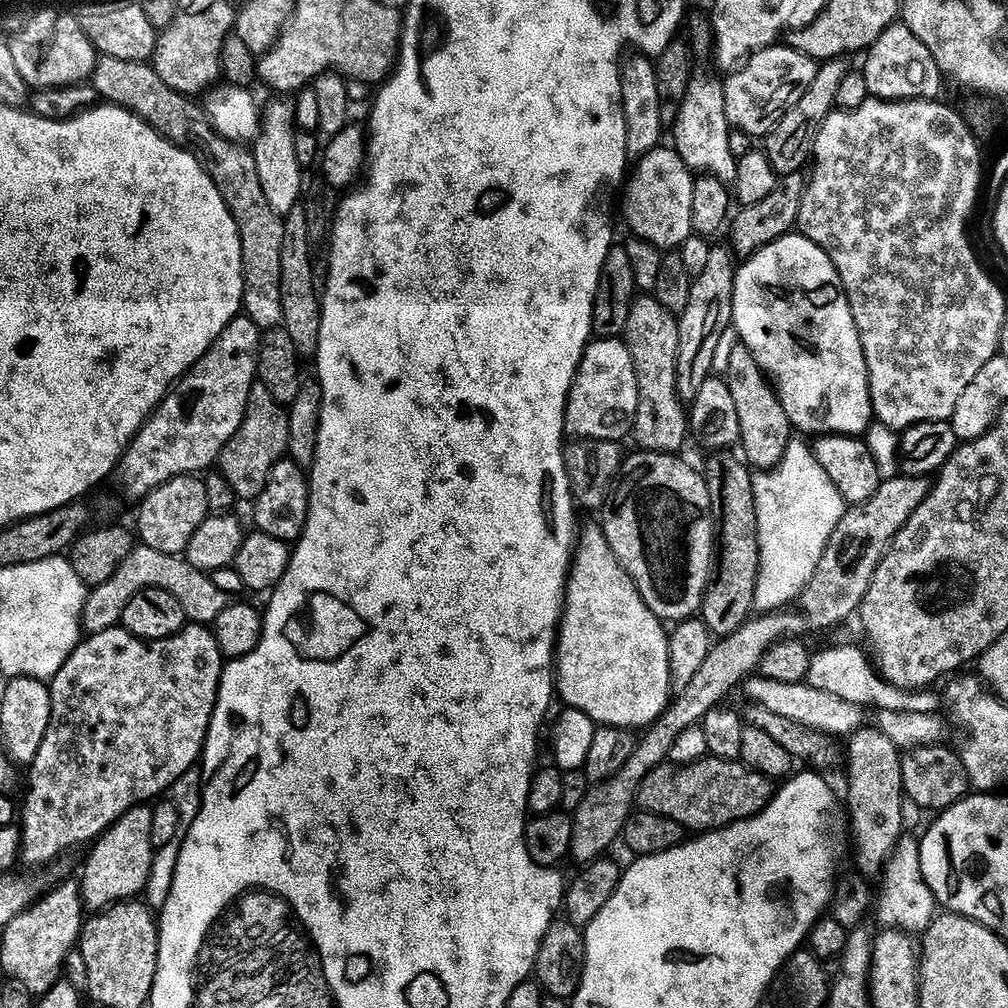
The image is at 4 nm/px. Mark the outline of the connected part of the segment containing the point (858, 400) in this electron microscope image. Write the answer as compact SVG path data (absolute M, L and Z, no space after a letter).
M864 348L848 350L804 350L804 402L784 404L786 418L797 433L818 436L865 435L871 424L872 398Z

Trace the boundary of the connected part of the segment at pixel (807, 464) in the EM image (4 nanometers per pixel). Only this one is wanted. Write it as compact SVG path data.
M789 454L780 459L774 468L756 470L752 474L754 502L758 510L758 538L760 539L760 573L756 587L755 607L761 613L783 610L804 592L804 587L814 581L814 570L822 562L822 554L838 526L842 522L846 505L838 486L830 482L830 476L818 466L815 456Z

